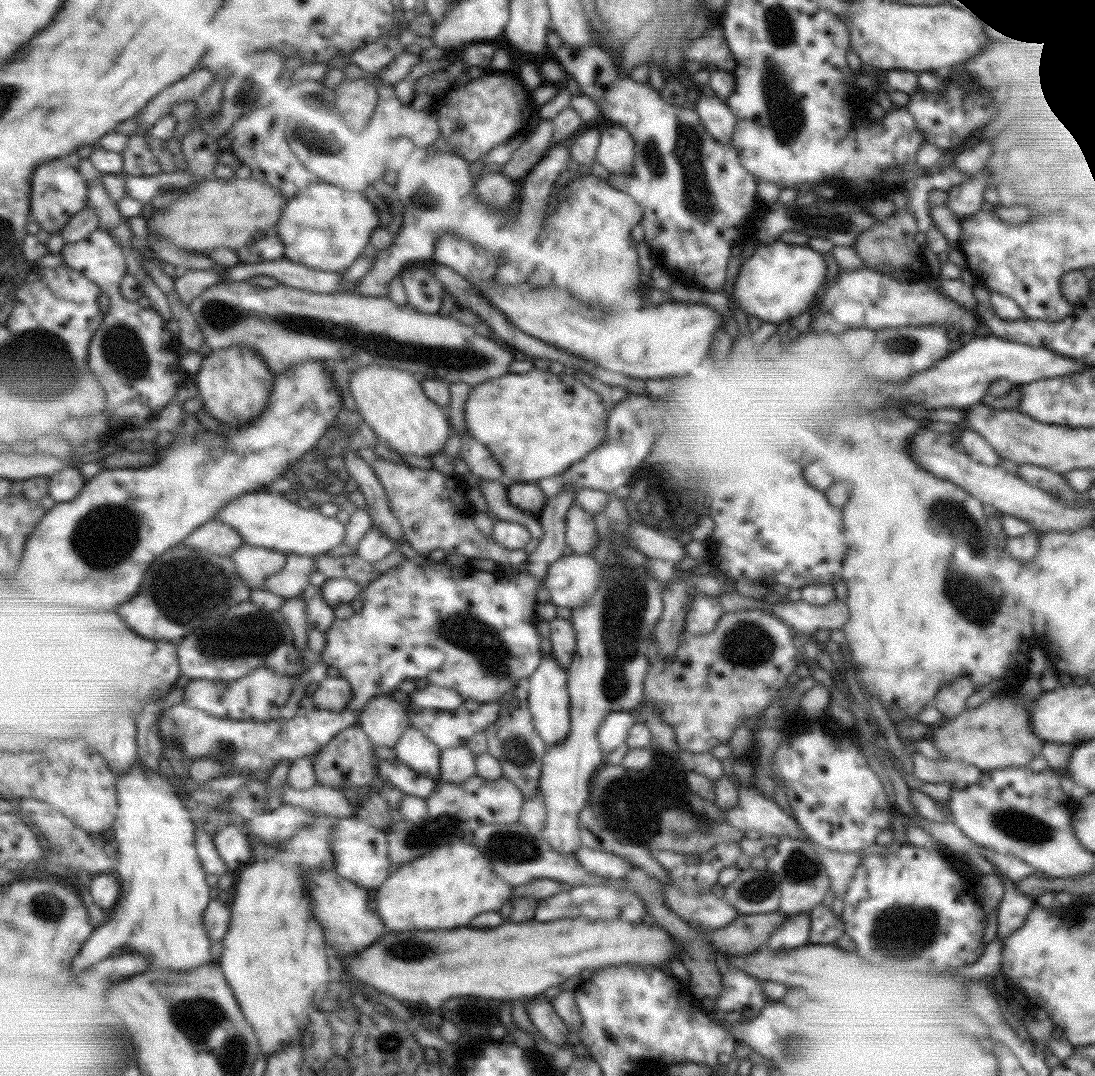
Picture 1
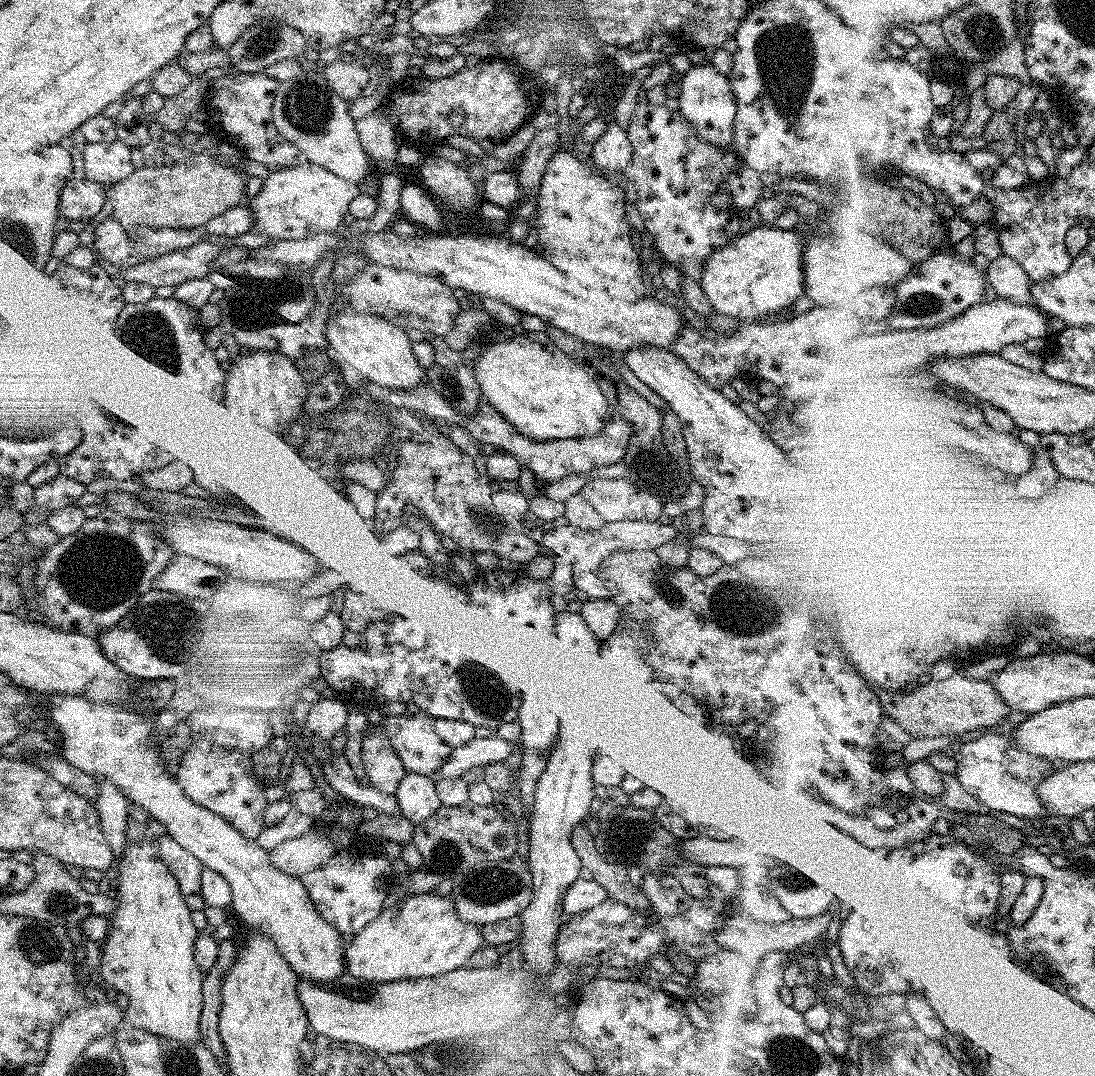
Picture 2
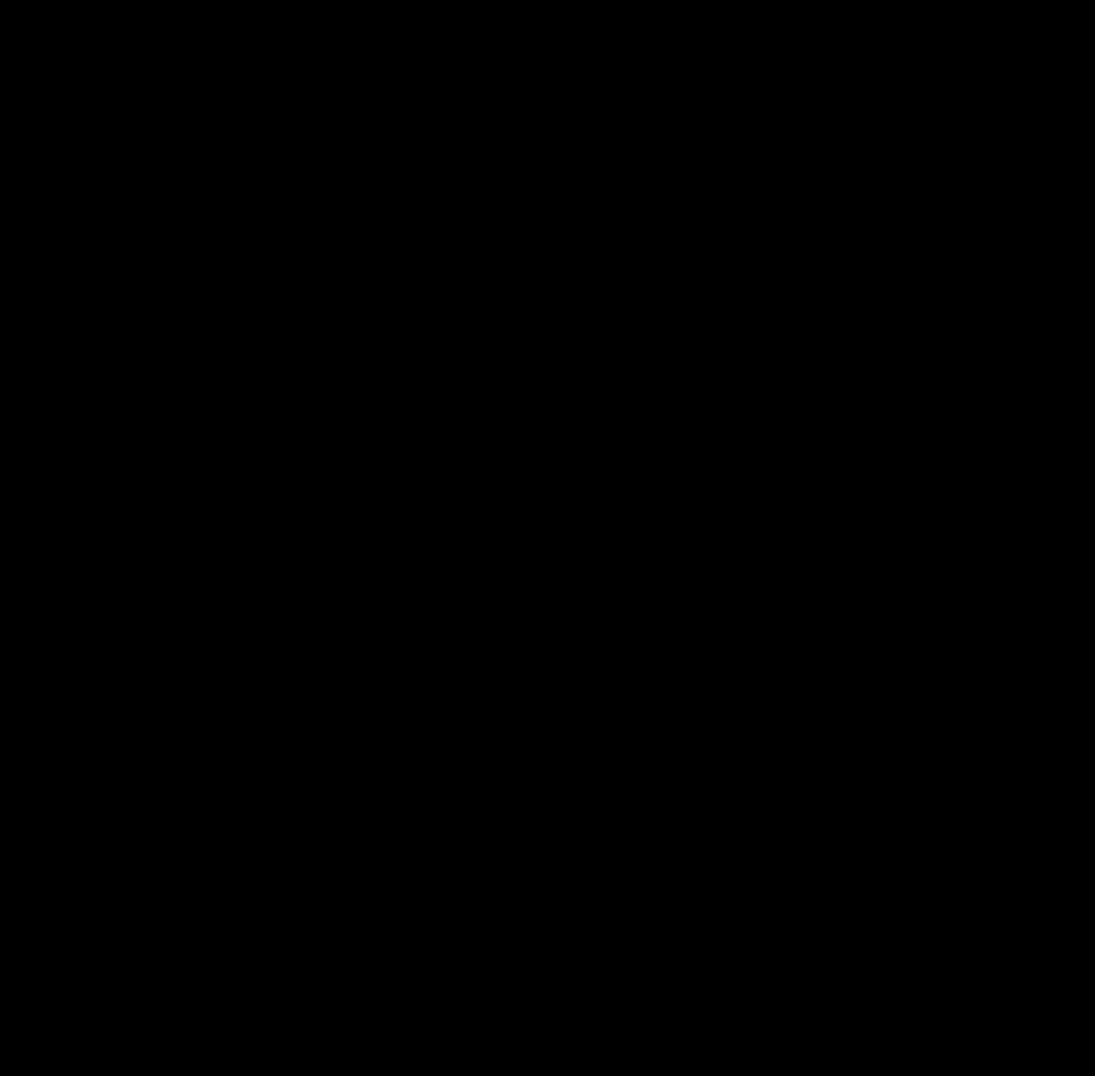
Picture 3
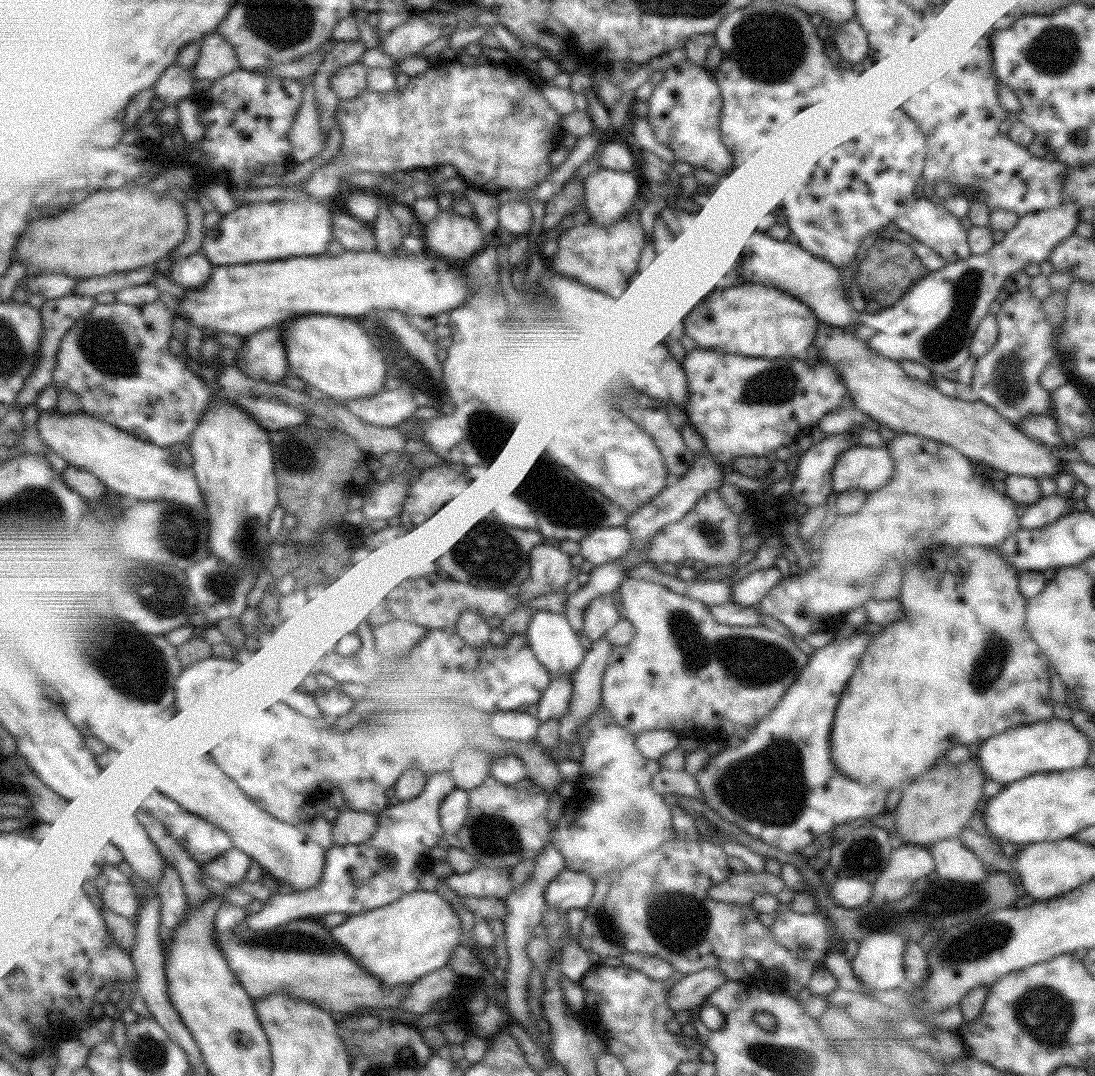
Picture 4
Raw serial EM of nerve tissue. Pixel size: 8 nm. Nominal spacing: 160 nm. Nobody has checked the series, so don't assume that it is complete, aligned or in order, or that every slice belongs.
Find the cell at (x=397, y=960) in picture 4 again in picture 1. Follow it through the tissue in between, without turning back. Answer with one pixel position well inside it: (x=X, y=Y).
(x=448, y=889)

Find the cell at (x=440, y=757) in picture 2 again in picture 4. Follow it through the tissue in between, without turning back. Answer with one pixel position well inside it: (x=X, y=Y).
(x=282, y=760)

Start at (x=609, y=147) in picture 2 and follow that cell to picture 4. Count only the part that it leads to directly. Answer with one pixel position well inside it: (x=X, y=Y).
(x=609, y=195)

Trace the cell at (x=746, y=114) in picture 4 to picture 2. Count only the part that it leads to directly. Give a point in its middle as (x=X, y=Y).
(x=801, y=97)

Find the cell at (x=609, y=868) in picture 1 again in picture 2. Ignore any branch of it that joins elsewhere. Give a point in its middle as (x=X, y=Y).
(x=585, y=895)

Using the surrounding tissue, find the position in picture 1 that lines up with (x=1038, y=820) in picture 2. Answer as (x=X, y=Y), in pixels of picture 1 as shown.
(x=1044, y=867)

